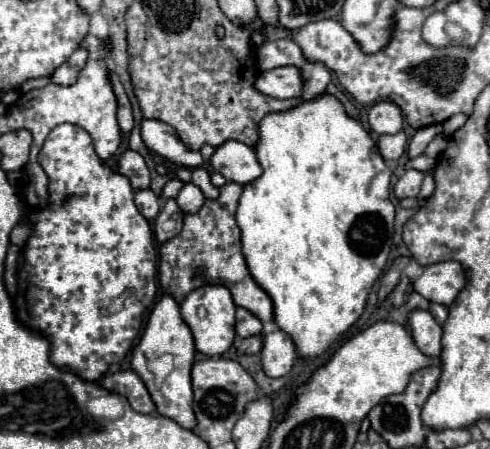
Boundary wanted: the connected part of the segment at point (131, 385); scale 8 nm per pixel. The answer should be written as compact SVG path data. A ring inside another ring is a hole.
M131 369L129 371L117 371L109 377L105 377L101 385L111 393L119 393L119 395L127 397L129 405L139 413L155 413L157 411L145 383Z

